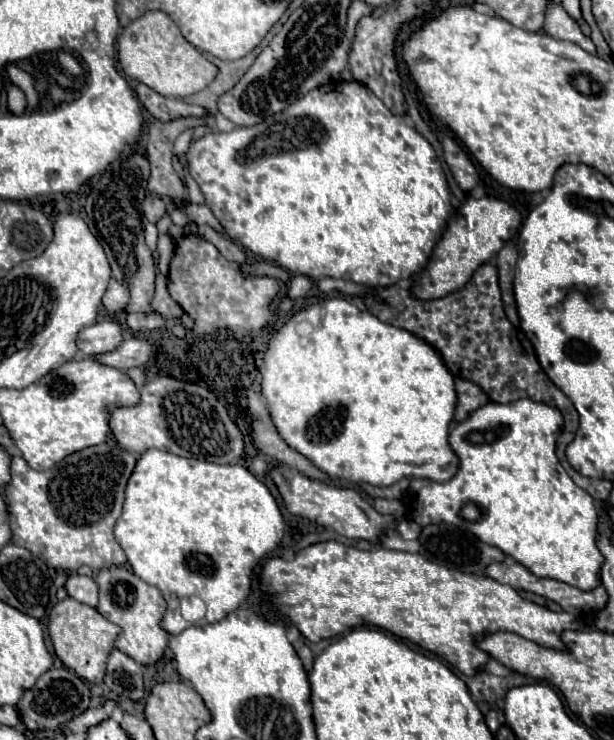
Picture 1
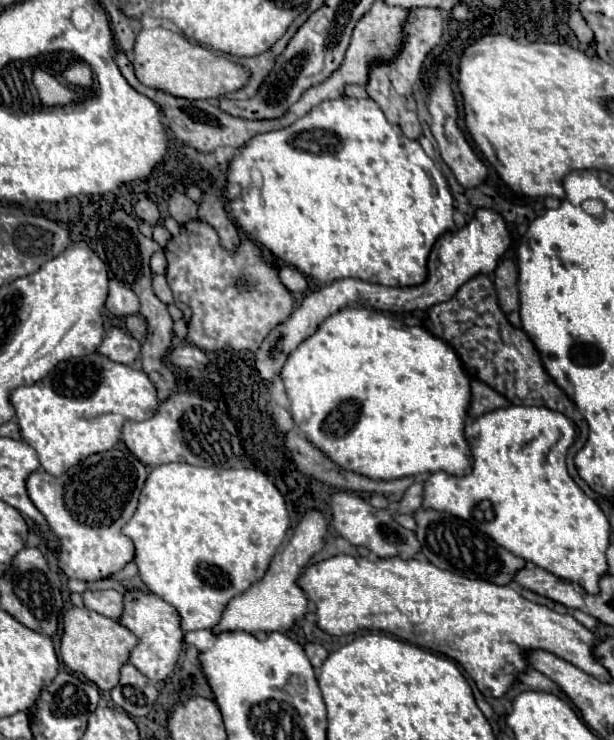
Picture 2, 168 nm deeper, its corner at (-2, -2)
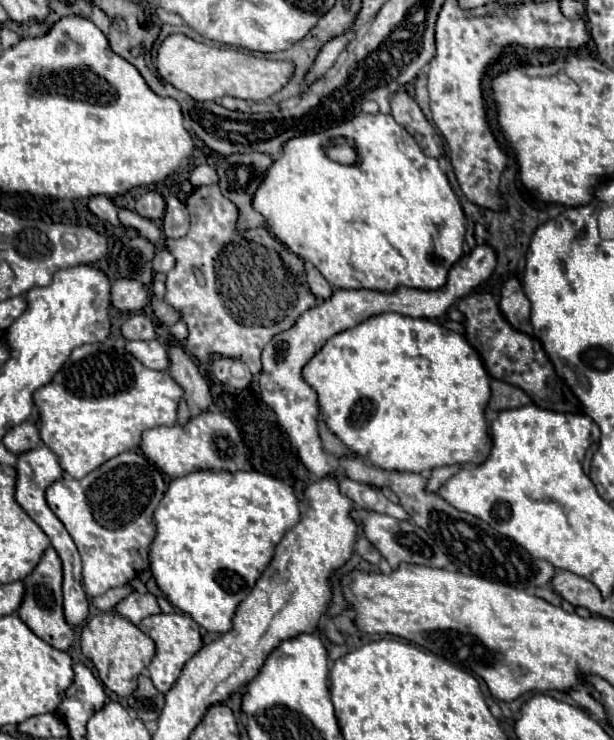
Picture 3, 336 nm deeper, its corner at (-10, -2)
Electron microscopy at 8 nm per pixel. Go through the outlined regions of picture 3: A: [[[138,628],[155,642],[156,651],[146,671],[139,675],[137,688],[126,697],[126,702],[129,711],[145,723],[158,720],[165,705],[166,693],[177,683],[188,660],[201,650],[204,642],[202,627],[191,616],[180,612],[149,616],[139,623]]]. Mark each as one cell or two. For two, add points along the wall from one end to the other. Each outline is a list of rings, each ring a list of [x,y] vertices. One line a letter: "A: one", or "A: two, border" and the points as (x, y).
A: two, border (143, 673), (153, 684), (164, 695)

